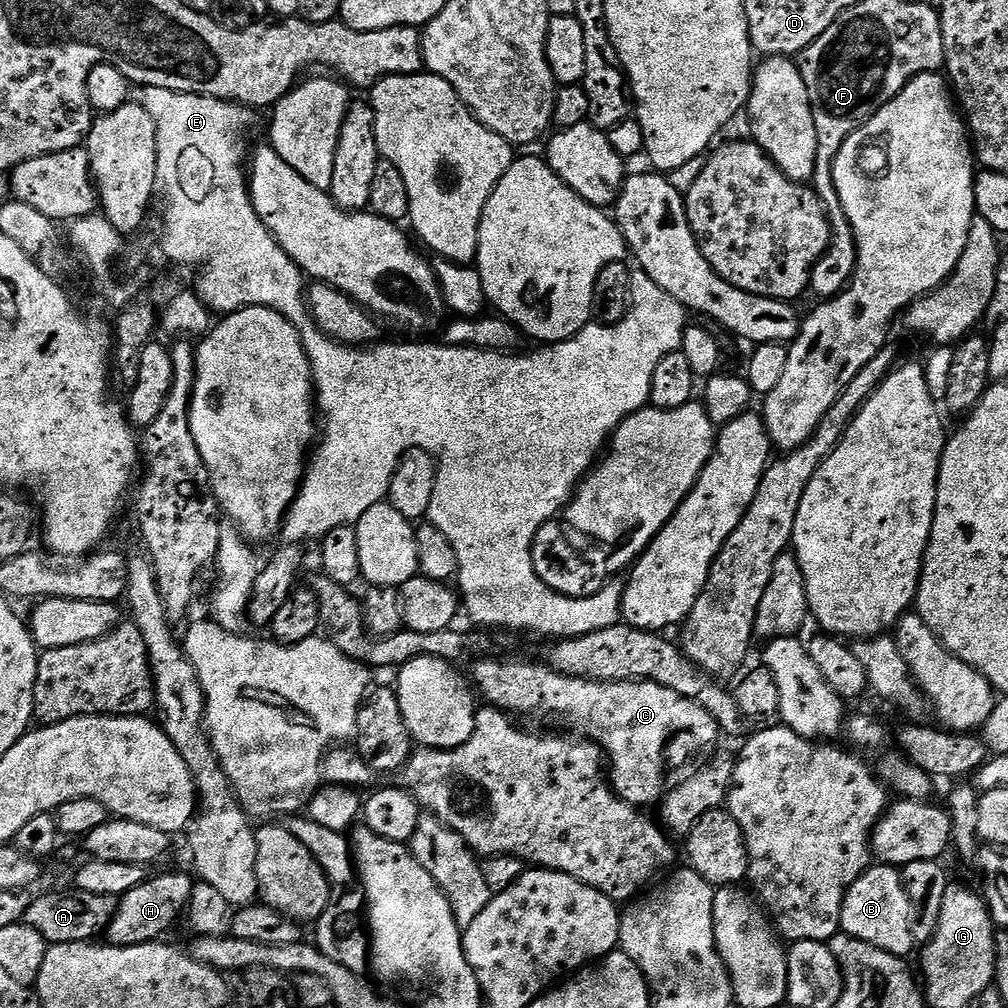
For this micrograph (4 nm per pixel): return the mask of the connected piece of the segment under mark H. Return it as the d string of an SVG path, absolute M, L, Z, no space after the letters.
M164 872L161 876L145 879L144 883L138 885L134 890L130 890L125 896L119 897L116 905L116 913L112 919L112 925L107 930L107 943L115 944L117 948L126 946L138 946L139 944L150 944L159 941L176 924L176 919L181 919L182 913L188 907L188 898L192 893L194 883L193 877L187 876L184 872Z

